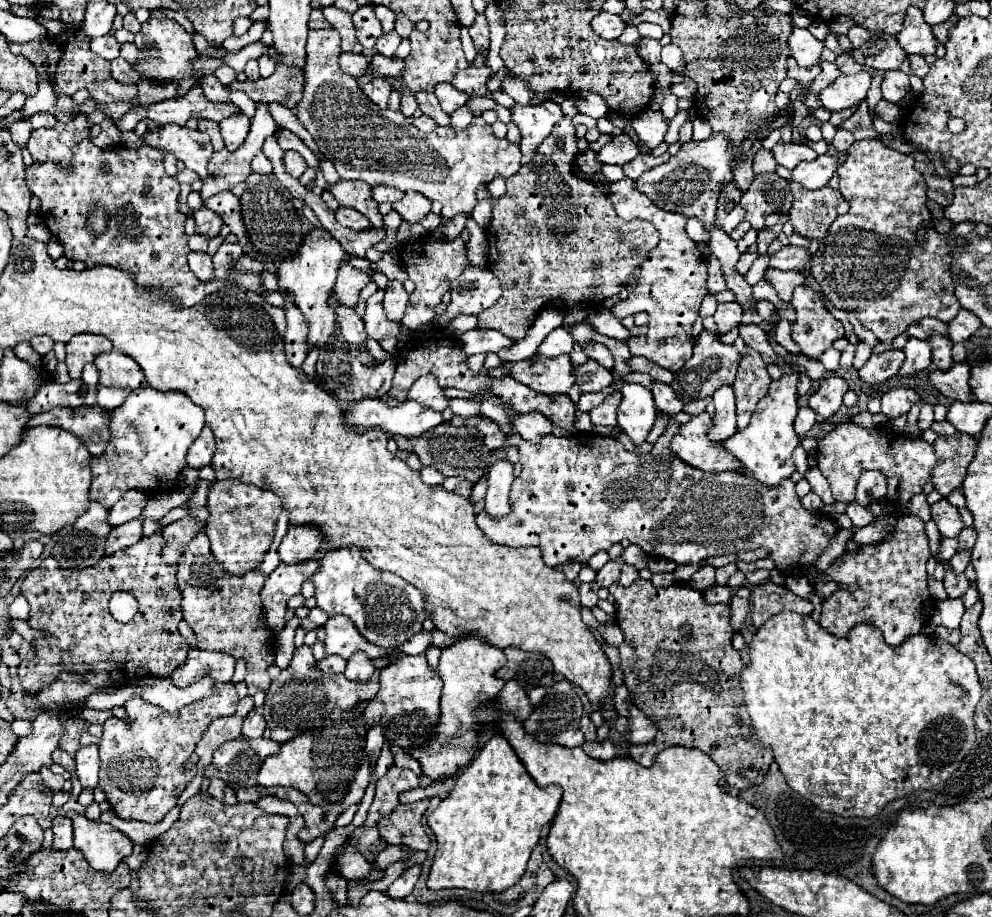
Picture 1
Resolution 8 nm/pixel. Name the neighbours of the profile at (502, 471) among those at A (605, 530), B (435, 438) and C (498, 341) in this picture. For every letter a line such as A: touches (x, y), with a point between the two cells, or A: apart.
A: touches (510, 505)
B: touches (488, 469)
C: apart

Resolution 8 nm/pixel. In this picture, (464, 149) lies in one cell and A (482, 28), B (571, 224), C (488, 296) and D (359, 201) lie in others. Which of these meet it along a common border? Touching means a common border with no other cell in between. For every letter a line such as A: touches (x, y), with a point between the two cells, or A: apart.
A: apart
B: touches (487, 248)
C: touches (477, 266)
D: touches (356, 179)

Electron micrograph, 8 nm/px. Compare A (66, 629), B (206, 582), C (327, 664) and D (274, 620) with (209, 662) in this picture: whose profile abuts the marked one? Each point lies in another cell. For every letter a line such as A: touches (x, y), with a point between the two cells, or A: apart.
A: touches (181, 662)
B: touches (219, 650)
C: apart
D: apart

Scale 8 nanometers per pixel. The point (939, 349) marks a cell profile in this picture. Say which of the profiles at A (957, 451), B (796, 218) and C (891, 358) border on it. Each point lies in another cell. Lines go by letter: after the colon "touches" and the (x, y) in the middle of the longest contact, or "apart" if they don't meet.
A: apart
B: apart
C: apart

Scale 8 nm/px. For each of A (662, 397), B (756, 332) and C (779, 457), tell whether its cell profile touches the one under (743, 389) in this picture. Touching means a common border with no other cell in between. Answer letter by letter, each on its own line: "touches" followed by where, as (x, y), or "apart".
A: apart
B: touches (758, 352)
C: touches (756, 407)

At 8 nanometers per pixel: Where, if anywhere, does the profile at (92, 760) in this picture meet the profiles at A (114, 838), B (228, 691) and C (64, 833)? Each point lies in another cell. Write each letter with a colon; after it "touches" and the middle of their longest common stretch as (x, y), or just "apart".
A: apart
B: touches (99, 765)
C: apart

